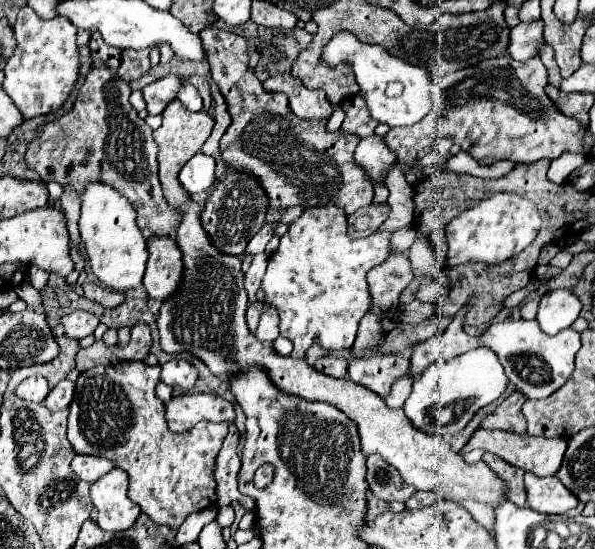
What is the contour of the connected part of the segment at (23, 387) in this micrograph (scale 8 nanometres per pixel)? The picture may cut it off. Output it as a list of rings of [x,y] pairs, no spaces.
[[[39,375],[27,377],[17,387],[17,397],[25,399],[25,401],[33,401],[33,403],[43,401],[47,397],[47,393],[49,393],[49,383],[45,377],[39,377]]]

